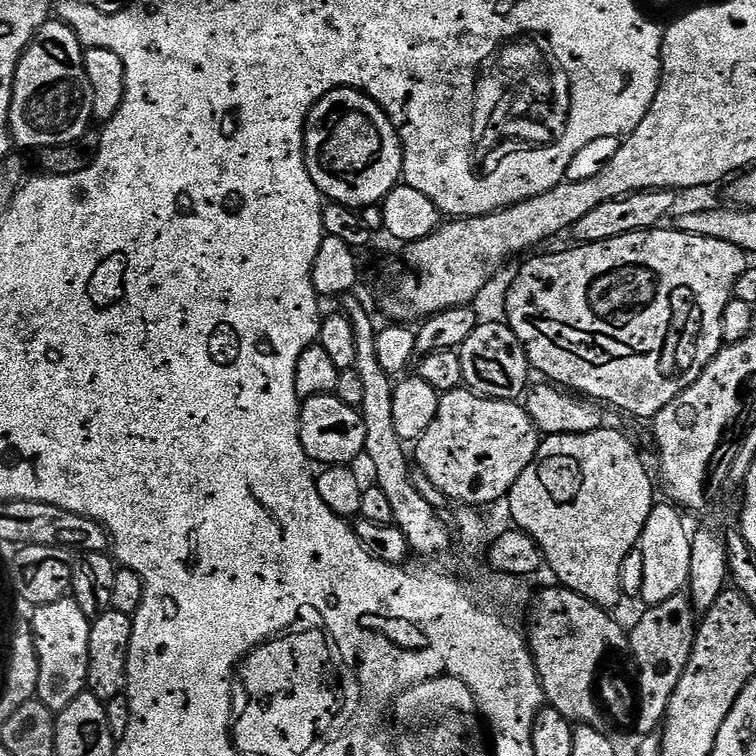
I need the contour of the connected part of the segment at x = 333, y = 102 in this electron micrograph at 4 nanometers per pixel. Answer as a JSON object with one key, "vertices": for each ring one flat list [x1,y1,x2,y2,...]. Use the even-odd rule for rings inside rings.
{"vertices":[[336,88,318,101,312,107,312,112,308,115,308,123,304,126,304,161,310,170,310,178,314,182,314,186,318,186,320,195,327,198,333,204,344,204,348,208,370,208,379,205,390,194,390,190,394,190,396,185,401,183,404,175,404,152,400,148,400,139,394,130,394,126,388,121,387,114,371,100,365,96,363,92,357,92,355,88]]}

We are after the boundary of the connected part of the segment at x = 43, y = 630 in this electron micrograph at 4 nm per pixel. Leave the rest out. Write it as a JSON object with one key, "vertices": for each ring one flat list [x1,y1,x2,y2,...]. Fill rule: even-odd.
{"vertices":[[71,598,41,604,33,612,36,613,30,617,30,623,40,663,36,696,51,712,59,714,86,690,92,621,82,614,78,602]]}

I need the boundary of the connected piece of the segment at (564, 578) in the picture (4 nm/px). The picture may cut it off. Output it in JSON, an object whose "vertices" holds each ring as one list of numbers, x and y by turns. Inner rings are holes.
{"vertices":[[611,426,590,434,544,436,535,458,526,470,522,470,507,498,513,525,530,534,540,548,546,568,560,579,557,581,582,594,582,598,594,602,599,608,615,609,615,604,622,600,622,562,626,562,626,554,639,545,642,526,646,526,646,518,650,518,654,503,652,476,631,438]]}

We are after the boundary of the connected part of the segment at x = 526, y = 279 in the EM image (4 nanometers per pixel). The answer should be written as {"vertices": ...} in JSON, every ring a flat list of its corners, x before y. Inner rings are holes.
{"vertices":[[672,226,649,228,646,232,622,234,622,238,610,238,606,242,571,247,565,252,552,252,549,256,533,255,528,258,533,260,525,259,525,264,519,265,519,272,506,298,507,325,514,330,518,342,522,342,529,365,544,375,541,377,547,378,561,389,571,390,593,402,599,402,601,405,613,404,632,416,641,416,645,422,651,421,663,408,670,406,670,402,674,402,678,394,682,394,690,386,694,386,694,382,698,382,702,370,706,370,706,366,724,347,722,310,726,310,728,303,734,299,732,291,738,278,742,278,742,274,749,268,749,257,742,250,738,250,738,246,730,246,730,242,718,242,718,238,702,238,677,232]]}

